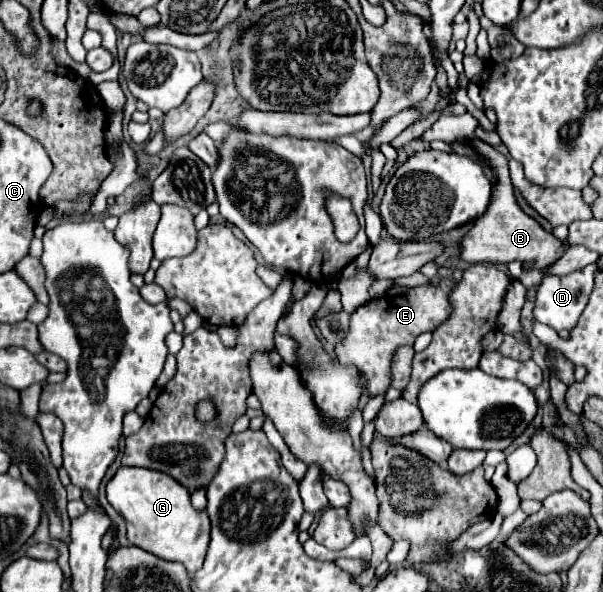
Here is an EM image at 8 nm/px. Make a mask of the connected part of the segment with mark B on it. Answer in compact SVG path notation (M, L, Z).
M472 137L472 143L478 143L478 151L482 151L482 155L486 155L490 163L494 163L494 169L498 171L498 183L496 183L496 199L492 201L490 209L486 211L486 215L482 215L482 219L474 223L474 227L462 239L460 257L466 263L504 263L506 265L510 261L520 261L522 265L530 263L532 269L546 269L554 265L564 255L566 249L560 239L544 231L532 217L528 217L518 207L514 199L514 189L508 177L508 159L476 137Z

